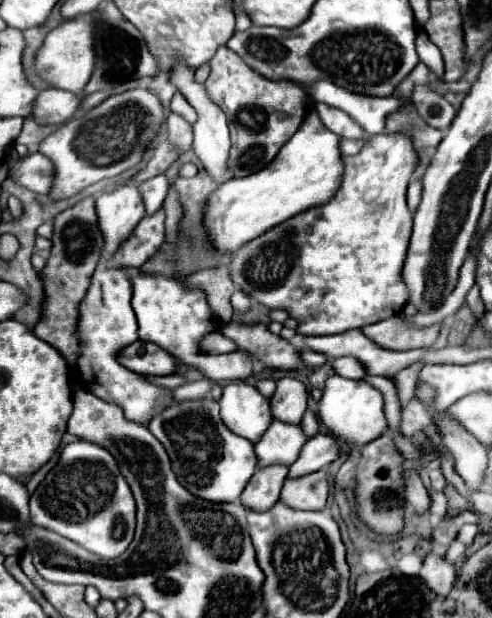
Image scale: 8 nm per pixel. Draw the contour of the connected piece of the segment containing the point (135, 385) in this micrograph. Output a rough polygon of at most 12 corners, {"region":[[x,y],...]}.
{"region":[[96,268],[80,302],[88,392],[148,424],[172,390],[116,360],[138,340],[124,268]]}

